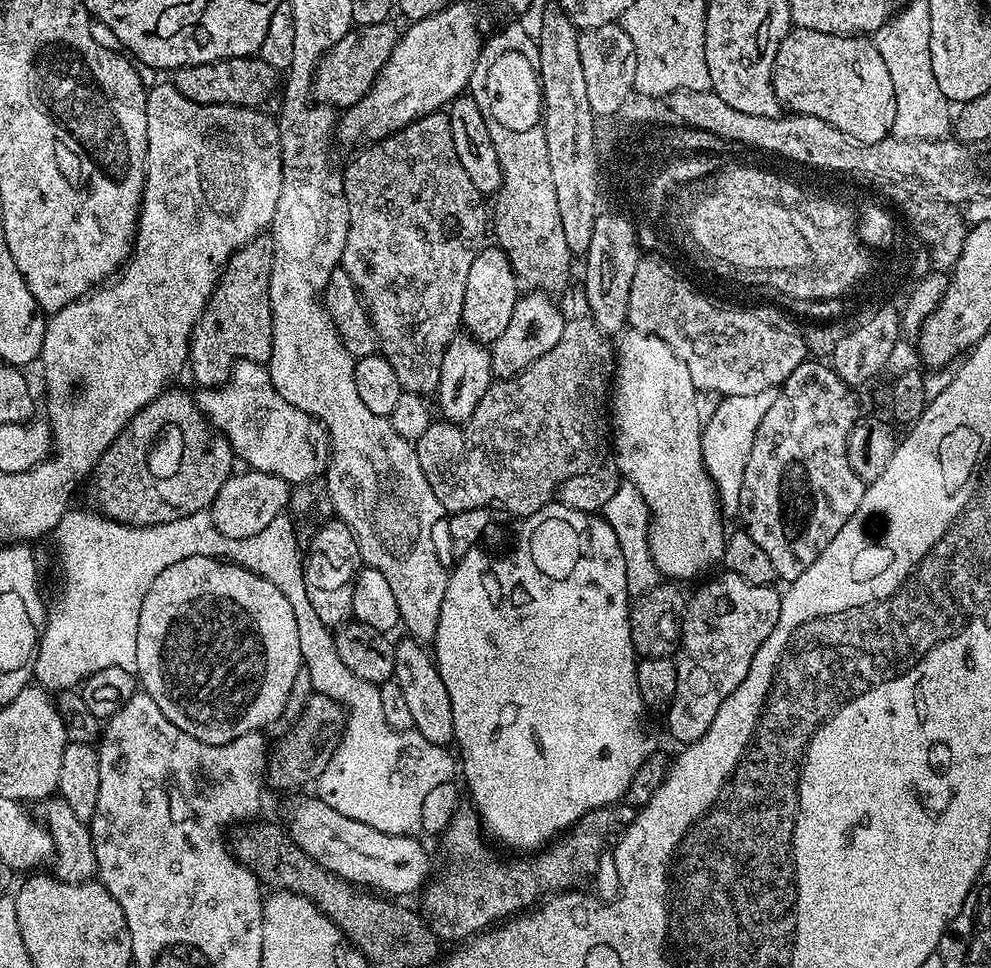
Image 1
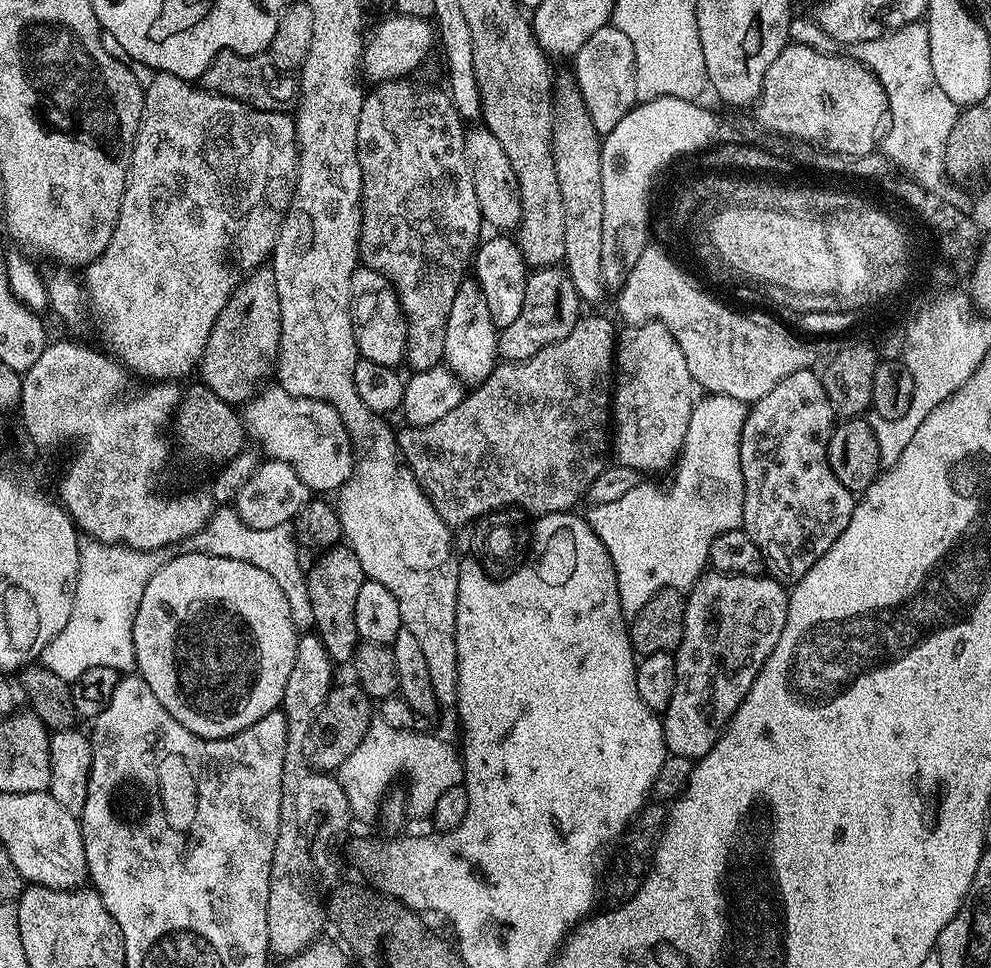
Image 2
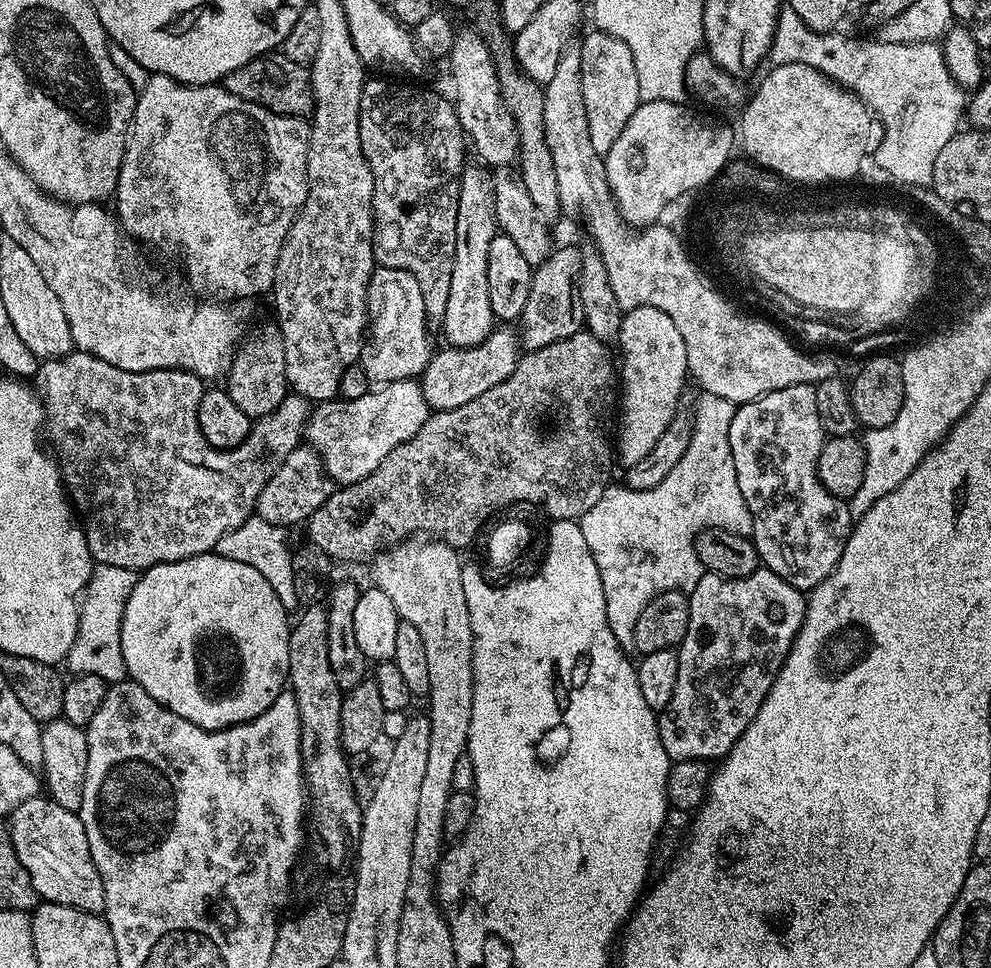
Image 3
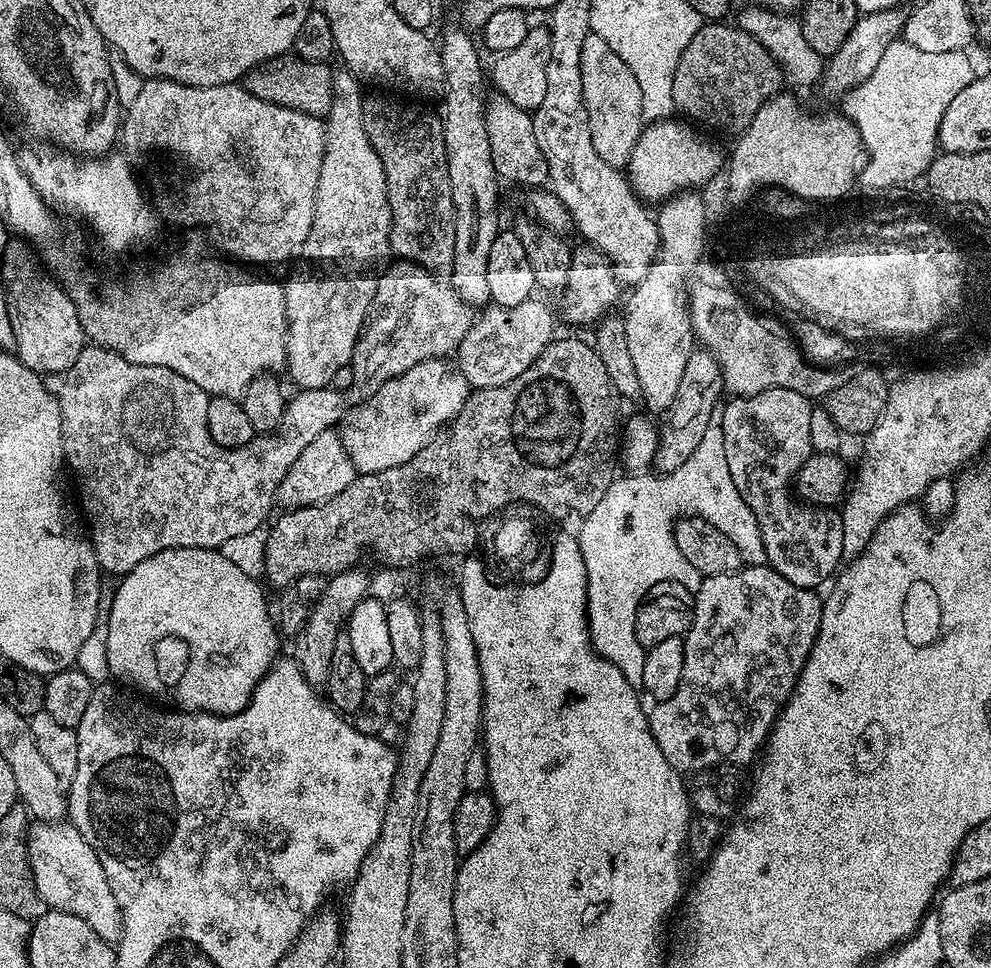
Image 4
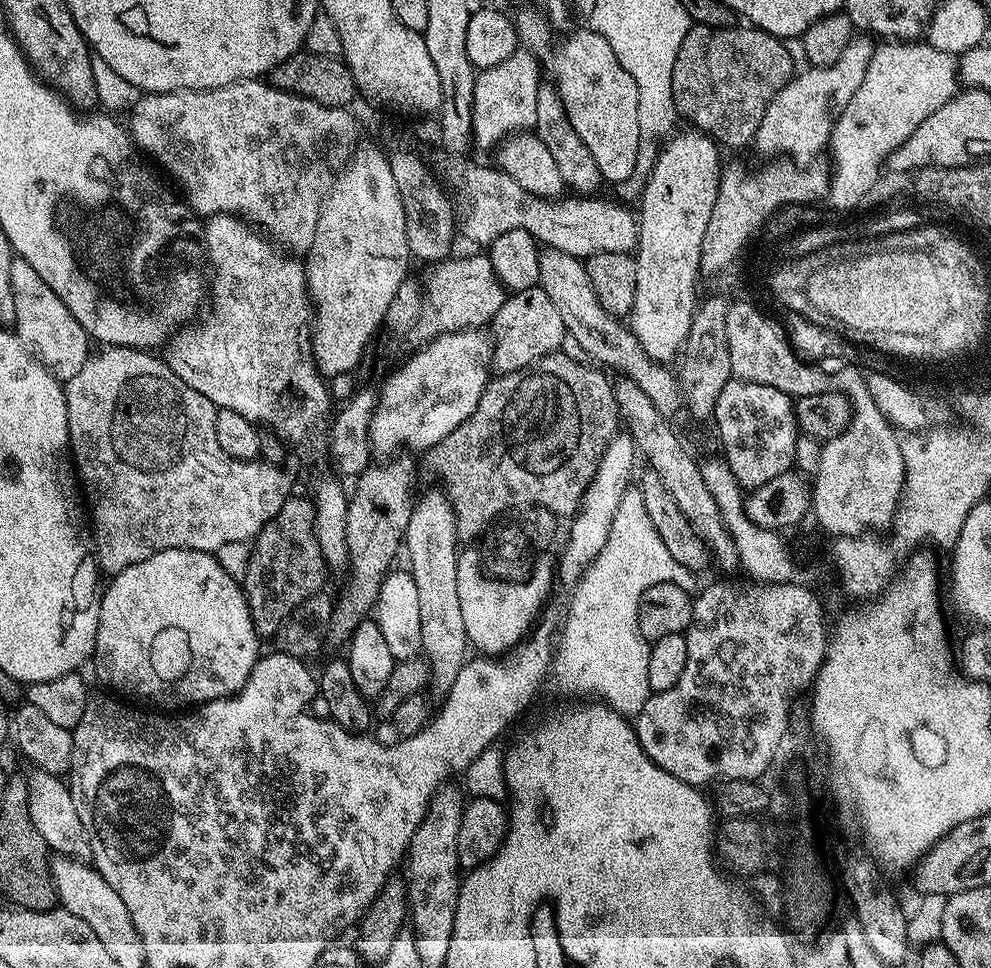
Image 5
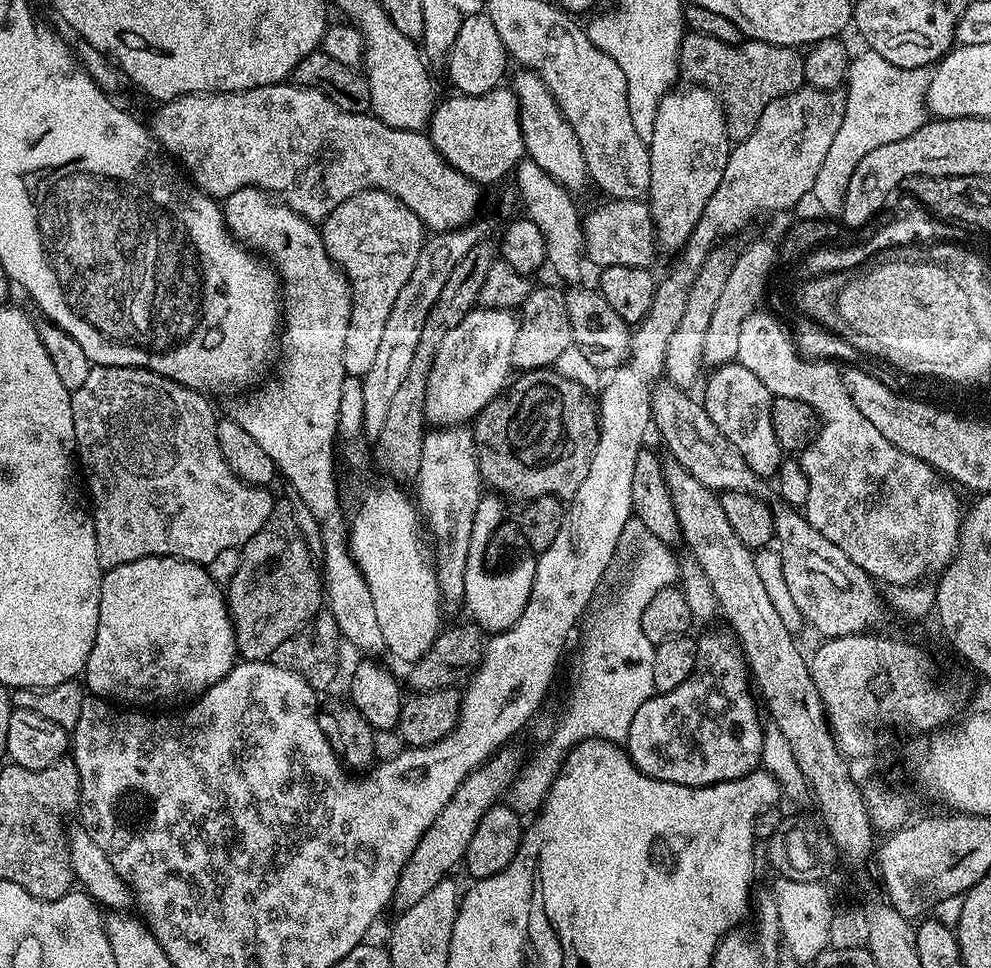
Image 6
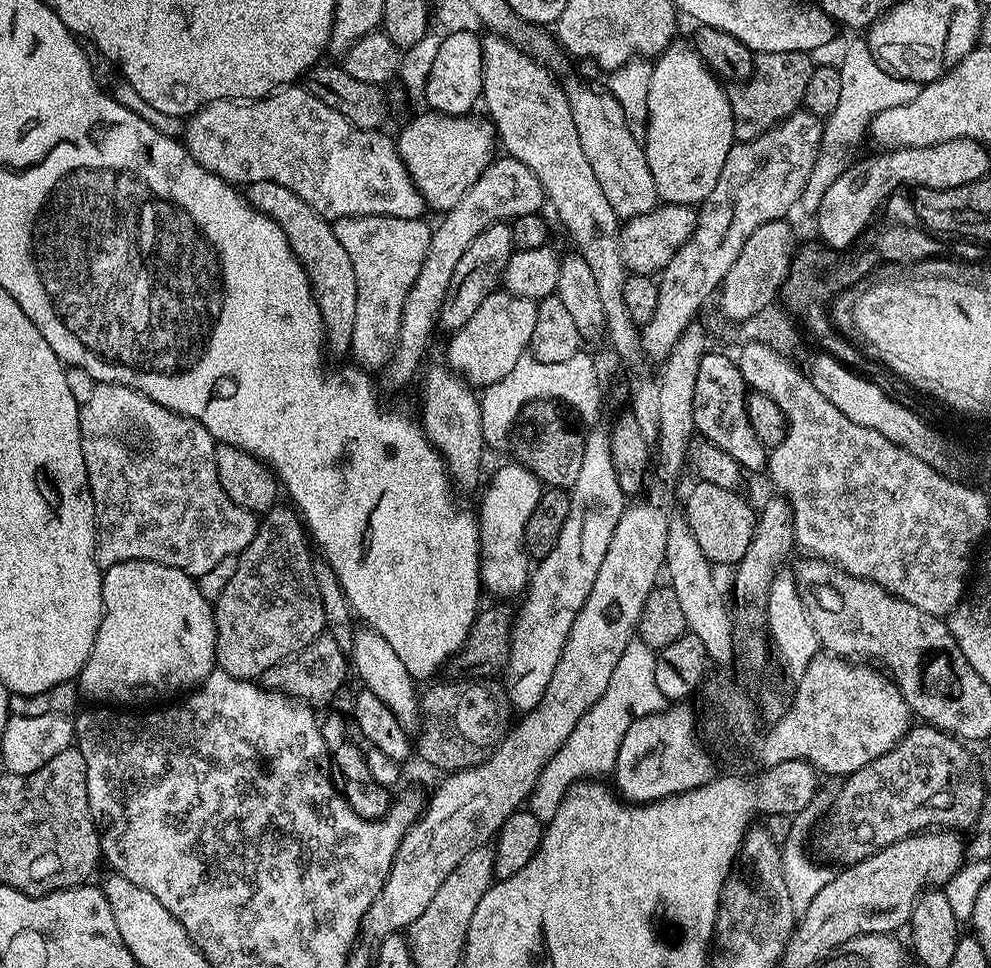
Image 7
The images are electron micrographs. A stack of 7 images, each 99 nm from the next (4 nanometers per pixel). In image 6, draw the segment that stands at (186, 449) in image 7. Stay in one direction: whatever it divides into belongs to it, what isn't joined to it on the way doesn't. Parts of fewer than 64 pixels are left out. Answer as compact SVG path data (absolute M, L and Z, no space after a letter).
M97 364L90 368L86 382L83 382L78 389L72 390L71 394L74 438L76 439L75 455L78 457L83 479L84 476L88 479L86 496L90 501L90 511L96 531L96 545L98 546L98 562L101 569L107 570L114 566L122 566L126 562L134 562L143 556L173 556L179 560L189 560L195 564L207 566L210 562L214 562L215 556L222 554L222 550L241 549L247 540L254 538L254 534L258 534L258 530L262 530L266 518L270 518L270 514L274 510L272 496L268 493L269 489L264 486L245 484L232 473L230 466L226 466L226 458L222 458L222 450L218 450L215 423L209 420L208 424L207 400L209 399L203 393L196 391L195 388L182 386L165 376L154 374L145 368Z

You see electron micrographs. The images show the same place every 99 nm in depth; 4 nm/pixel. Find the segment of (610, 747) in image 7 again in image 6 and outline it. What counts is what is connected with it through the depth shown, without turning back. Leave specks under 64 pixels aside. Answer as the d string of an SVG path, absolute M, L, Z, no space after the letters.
M633 516L623 527L621 547L630 553L628 585L613 604L600 612L592 624L592 633L580 652L580 665L576 668L576 681L568 696L568 705L560 716L560 725L552 741L530 763L525 763L519 776L508 788L506 803L509 808L528 818L544 807L544 800L565 756L584 740L627 741L630 722L638 714L638 706L655 695L654 654L656 645L642 631L642 611L658 591L675 583L679 577L679 561L674 558L669 545L654 538L646 526Z

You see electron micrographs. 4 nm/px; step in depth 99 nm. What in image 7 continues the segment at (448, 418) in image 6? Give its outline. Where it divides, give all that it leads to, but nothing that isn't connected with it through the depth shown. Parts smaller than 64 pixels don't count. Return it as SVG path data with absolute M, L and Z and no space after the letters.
M503 290L490 293L486 302L478 306L474 318L451 333L447 367L460 373L469 384L480 390L506 378L506 374L514 370L514 362L525 356L526 349L531 345L536 325L536 306L537 301L518 298Z

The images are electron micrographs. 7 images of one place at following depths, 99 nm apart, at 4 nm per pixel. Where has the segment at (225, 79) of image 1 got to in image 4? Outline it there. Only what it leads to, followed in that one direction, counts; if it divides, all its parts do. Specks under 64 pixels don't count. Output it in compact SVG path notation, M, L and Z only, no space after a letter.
M285 54L283 56L275 56L266 62L256 64L242 77L242 87L250 94L254 94L254 98L262 98L262 102L270 102L274 106L286 106L290 110L298 110L305 112L311 116L327 117L330 110L330 102L332 101L332 77L333 69L328 69L327 63L319 64L318 62L306 62L300 56L295 54Z

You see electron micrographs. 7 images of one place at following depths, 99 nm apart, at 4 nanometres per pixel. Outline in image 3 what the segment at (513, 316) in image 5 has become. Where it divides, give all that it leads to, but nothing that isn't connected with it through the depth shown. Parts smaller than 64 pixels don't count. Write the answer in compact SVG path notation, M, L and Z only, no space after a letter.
M497 327L477 348L444 346L441 352L440 349L433 351L426 370L418 378L429 409L445 412L466 406L466 402L474 402L478 394L486 394L490 386L498 386L498 382L510 378L522 355L522 345L517 333L508 328L511 327Z

